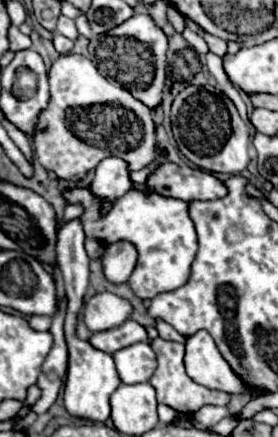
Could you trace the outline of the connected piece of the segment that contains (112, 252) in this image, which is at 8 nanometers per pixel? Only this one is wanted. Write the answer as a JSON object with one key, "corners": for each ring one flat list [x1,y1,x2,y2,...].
{"corners":[[116,241,106,245,106,251,102,255,106,279,112,283,128,281,130,273,134,271,136,259,138,259,138,251,128,241]]}

